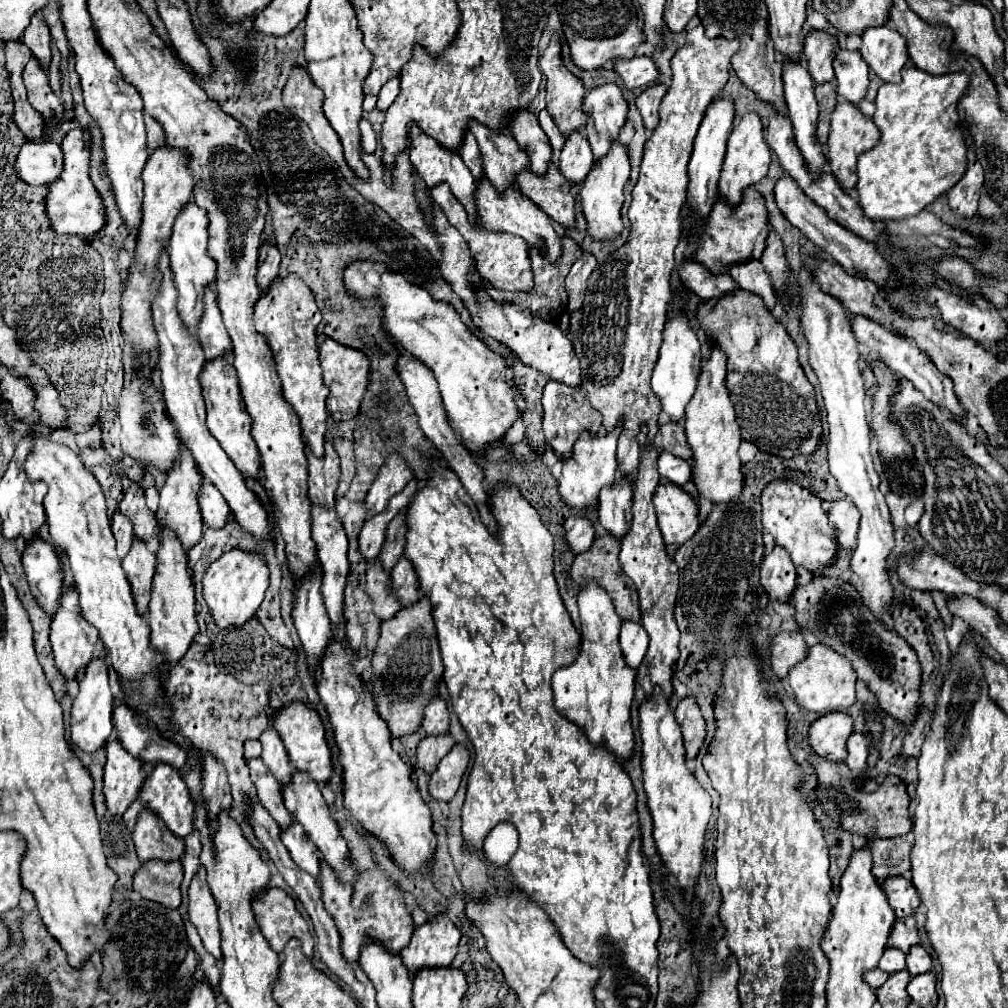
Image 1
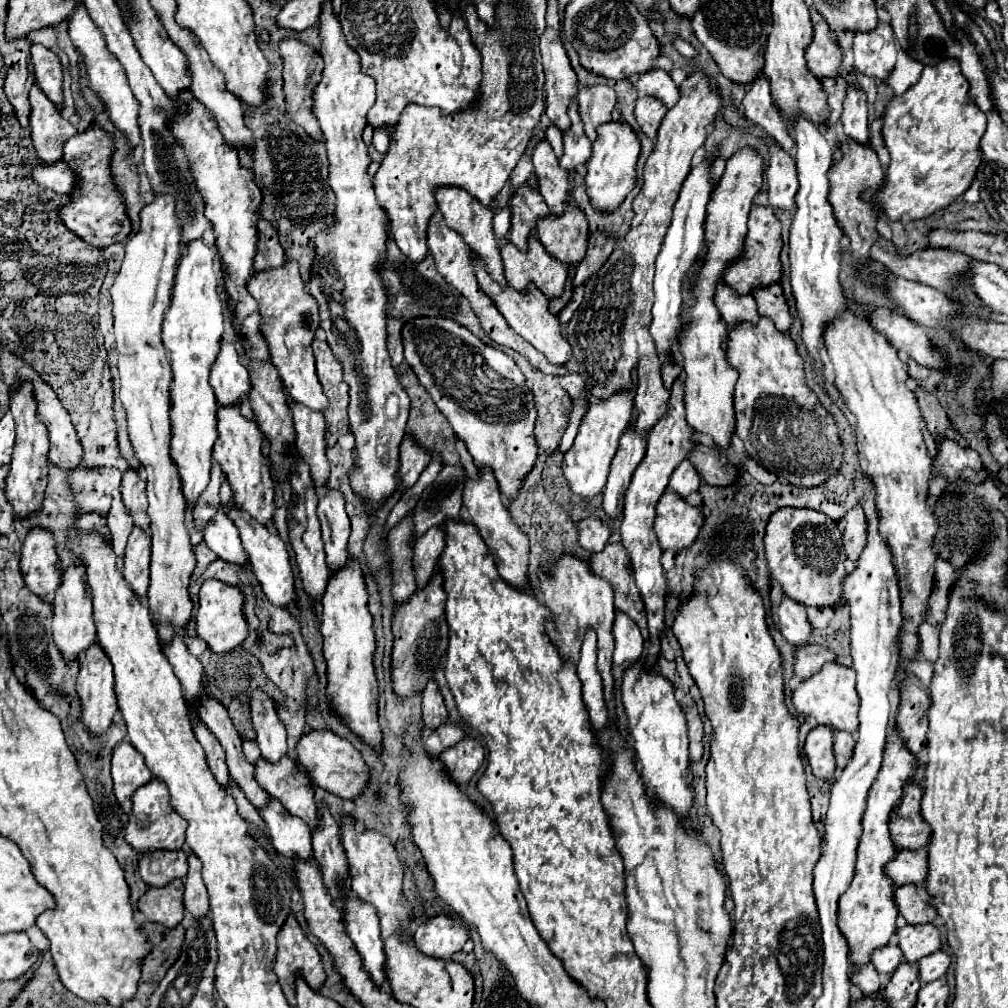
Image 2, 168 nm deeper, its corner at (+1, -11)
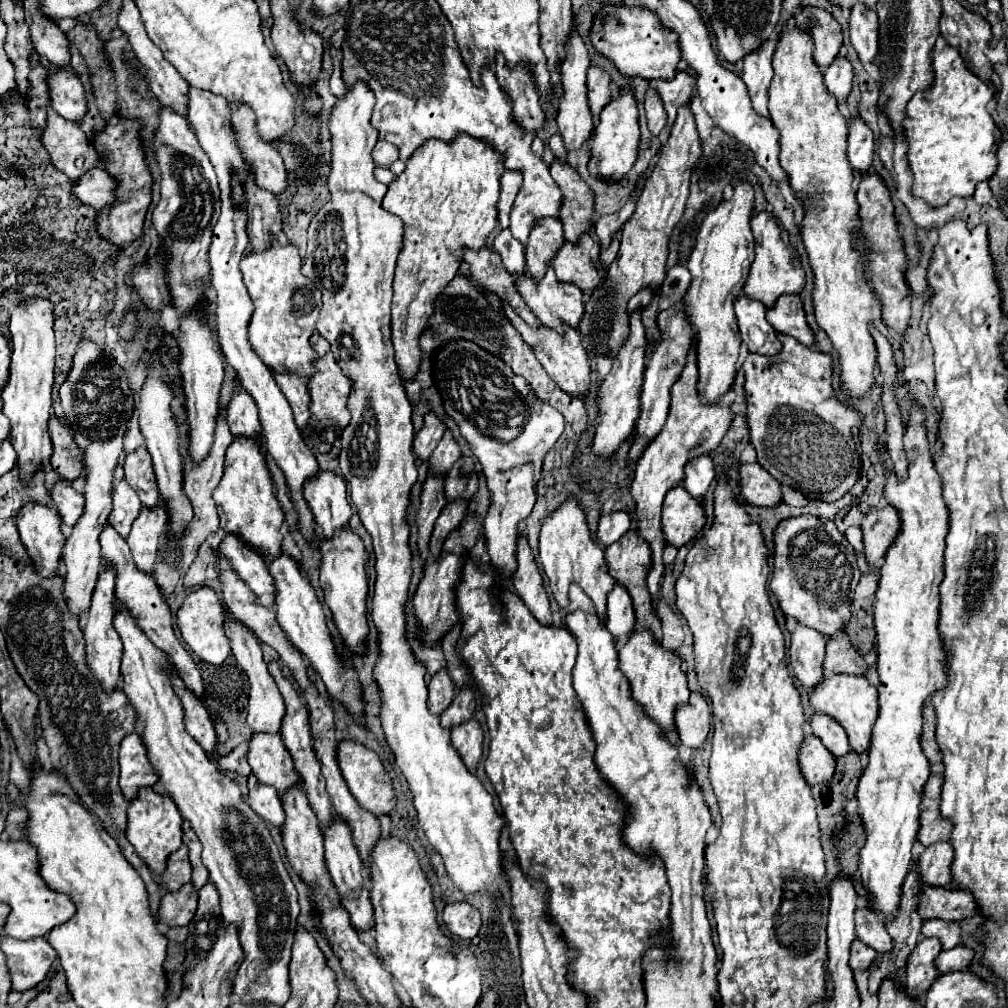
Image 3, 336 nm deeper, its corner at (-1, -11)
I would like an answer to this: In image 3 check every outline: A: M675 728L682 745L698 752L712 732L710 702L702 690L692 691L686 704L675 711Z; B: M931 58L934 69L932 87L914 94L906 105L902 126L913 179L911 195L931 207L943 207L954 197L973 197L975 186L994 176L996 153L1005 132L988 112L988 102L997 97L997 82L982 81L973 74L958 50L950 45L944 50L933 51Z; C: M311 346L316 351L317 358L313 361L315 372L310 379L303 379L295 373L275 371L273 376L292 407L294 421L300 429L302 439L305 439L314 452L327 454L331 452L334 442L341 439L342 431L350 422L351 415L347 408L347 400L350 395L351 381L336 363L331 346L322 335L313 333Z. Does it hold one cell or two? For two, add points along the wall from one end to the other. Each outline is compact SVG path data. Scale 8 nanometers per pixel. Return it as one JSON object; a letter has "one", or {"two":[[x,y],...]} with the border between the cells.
{"A":"one","B":"one","C":{"two":[[307,379],[306,387],[310,410],[309,417],[300,430]]}}

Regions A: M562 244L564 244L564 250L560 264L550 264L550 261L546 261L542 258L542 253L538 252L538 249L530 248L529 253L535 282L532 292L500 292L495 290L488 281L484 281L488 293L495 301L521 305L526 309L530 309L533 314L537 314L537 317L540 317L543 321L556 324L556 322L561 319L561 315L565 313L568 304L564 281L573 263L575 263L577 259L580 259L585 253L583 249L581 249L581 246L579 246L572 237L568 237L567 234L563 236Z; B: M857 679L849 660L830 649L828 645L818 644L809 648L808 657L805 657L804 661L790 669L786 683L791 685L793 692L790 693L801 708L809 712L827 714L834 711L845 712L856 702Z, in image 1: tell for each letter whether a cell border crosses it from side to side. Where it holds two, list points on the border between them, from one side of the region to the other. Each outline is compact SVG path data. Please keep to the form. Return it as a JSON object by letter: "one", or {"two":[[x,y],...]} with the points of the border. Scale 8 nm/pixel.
{"A":"one","B":"one"}

